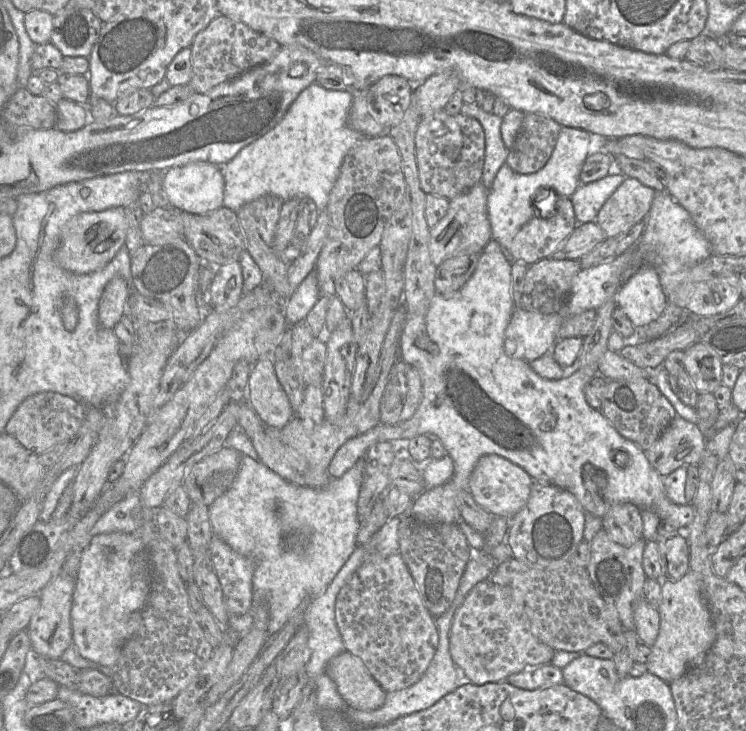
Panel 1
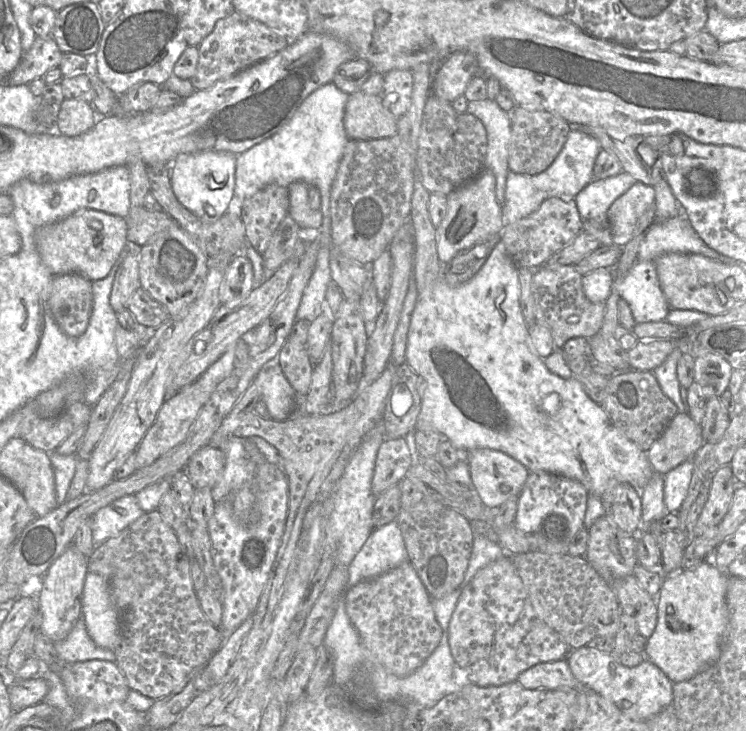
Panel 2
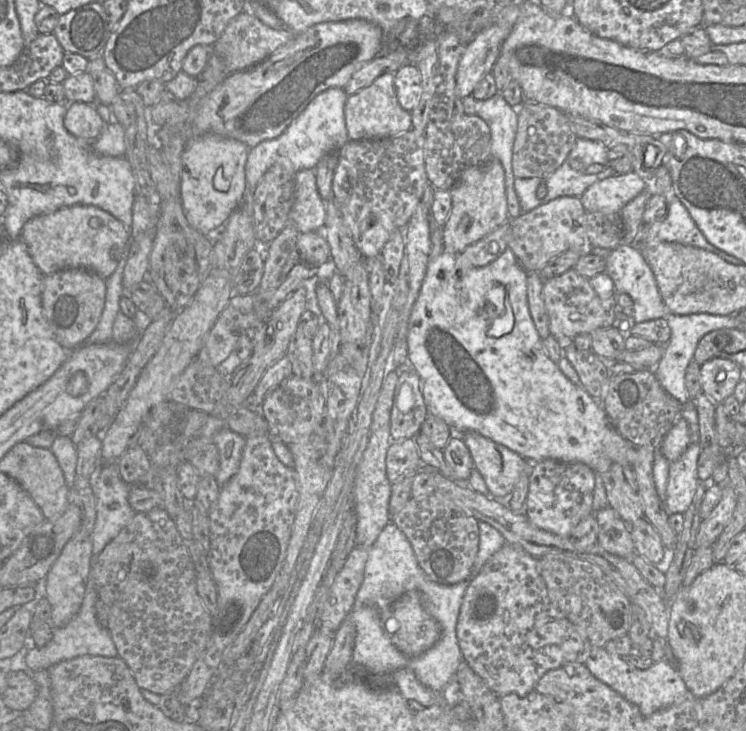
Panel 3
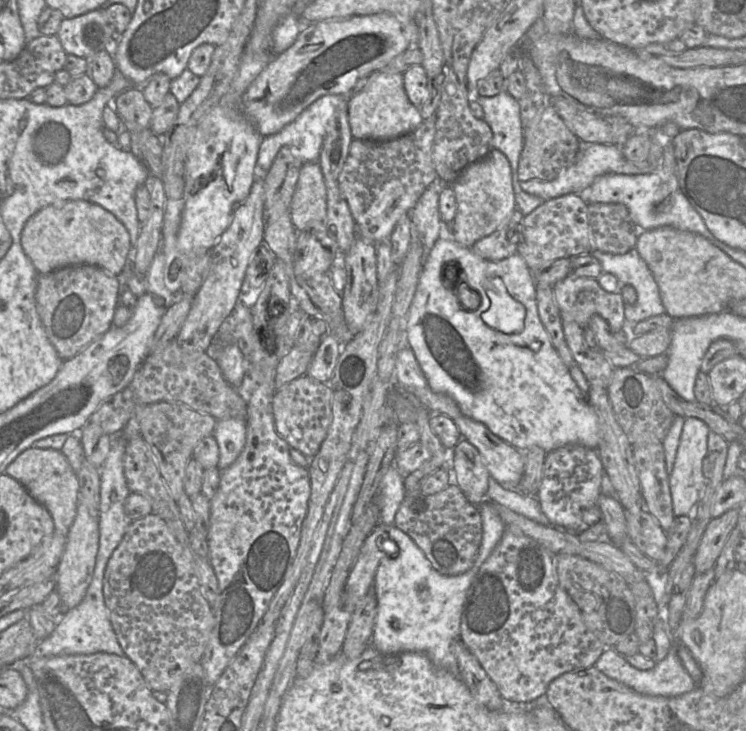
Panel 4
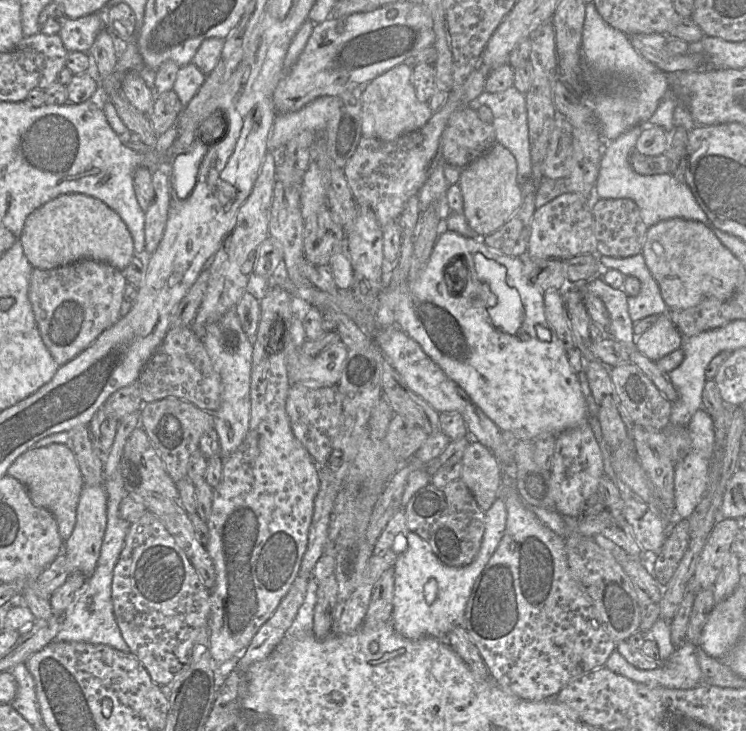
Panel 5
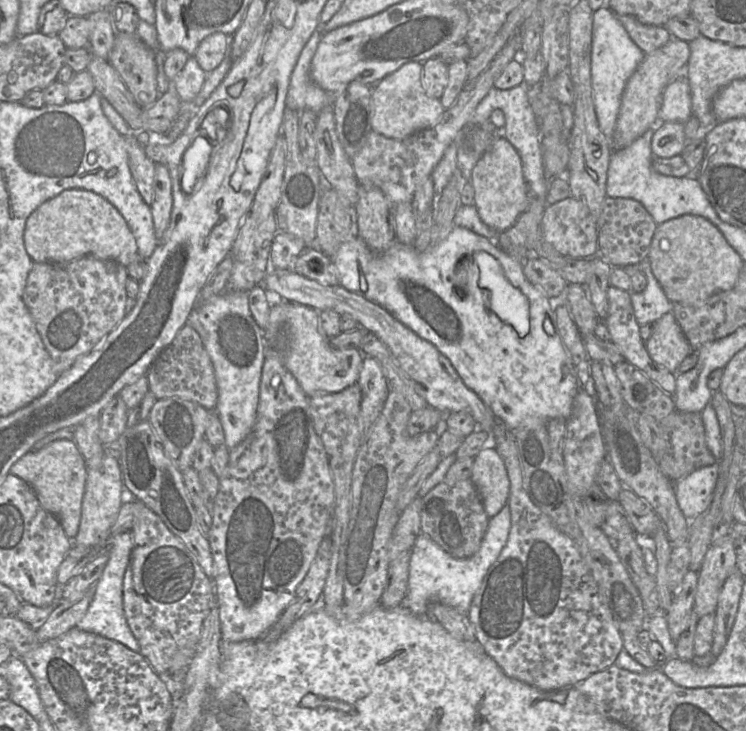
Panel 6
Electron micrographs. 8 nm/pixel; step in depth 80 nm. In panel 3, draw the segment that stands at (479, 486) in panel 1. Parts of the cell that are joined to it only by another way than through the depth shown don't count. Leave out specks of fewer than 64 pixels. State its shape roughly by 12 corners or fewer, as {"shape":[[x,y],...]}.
{"shape":[[474,431],[462,439],[490,494],[509,495],[527,460]]}

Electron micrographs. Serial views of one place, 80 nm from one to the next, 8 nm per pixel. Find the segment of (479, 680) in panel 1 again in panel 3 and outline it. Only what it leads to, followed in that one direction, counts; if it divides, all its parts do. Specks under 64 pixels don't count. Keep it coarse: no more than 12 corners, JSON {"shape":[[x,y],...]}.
{"shape":[[508,543],[470,581],[456,634],[497,696],[597,649]]}

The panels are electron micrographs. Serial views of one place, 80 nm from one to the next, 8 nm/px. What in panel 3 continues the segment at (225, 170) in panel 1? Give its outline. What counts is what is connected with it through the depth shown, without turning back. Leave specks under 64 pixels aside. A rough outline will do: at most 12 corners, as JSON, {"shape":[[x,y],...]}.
{"shape":[[318,94],[278,137],[250,148],[254,189],[274,165],[298,173],[350,141],[348,95]]}

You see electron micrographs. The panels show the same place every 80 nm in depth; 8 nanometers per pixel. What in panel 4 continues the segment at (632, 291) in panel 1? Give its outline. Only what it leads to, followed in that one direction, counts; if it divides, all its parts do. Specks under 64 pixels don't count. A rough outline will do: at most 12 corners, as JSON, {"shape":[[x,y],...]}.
{"shape":[[636,247],[625,254],[595,248],[603,272],[635,288],[626,321],[666,313],[657,282]]}

